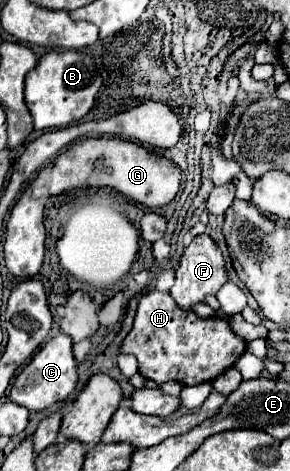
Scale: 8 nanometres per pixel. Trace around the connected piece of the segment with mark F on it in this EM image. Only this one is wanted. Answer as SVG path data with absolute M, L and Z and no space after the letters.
M201 234L201 236L195 236L193 242L183 252L183 258L181 258L177 276L175 276L175 284L171 288L171 296L181 308L191 308L191 304L195 302L205 302L207 294L217 294L217 290L225 282L227 282L225 260L217 244L213 242L213 238L209 234Z

